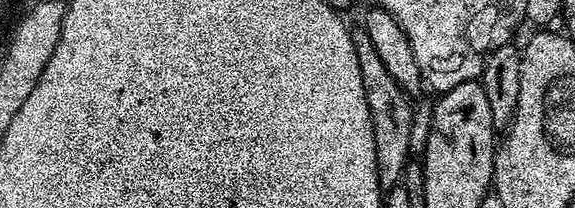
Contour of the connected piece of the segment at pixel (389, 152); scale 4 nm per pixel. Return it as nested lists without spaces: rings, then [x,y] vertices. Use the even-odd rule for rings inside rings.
[[[363,25],[351,27],[354,52],[358,52],[358,69],[362,72],[362,88],[366,88],[366,104],[370,104],[370,120],[374,124],[374,160],[381,191],[387,192],[401,181],[404,167],[410,161],[410,124],[414,109],[409,95],[397,84],[394,76],[386,72],[386,64],[378,57],[370,36],[366,36]]]

